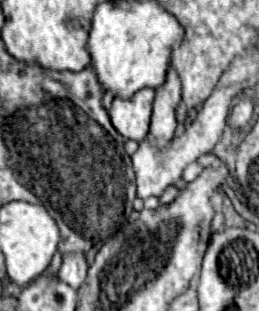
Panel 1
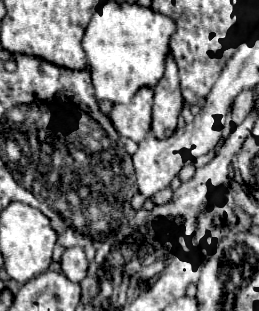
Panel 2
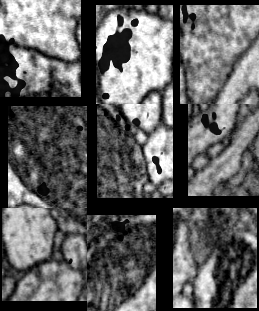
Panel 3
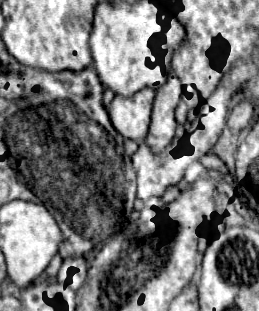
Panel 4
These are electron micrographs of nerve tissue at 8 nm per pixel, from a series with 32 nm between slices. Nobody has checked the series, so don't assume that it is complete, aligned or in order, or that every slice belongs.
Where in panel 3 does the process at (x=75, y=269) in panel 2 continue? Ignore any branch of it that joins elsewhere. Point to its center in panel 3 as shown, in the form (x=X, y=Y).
(x=76, y=253)

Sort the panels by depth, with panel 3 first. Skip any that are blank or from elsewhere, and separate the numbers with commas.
3, 2, 1, 4

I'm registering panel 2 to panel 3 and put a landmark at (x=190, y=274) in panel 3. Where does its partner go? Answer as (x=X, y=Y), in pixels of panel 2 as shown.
(x=193, y=278)

